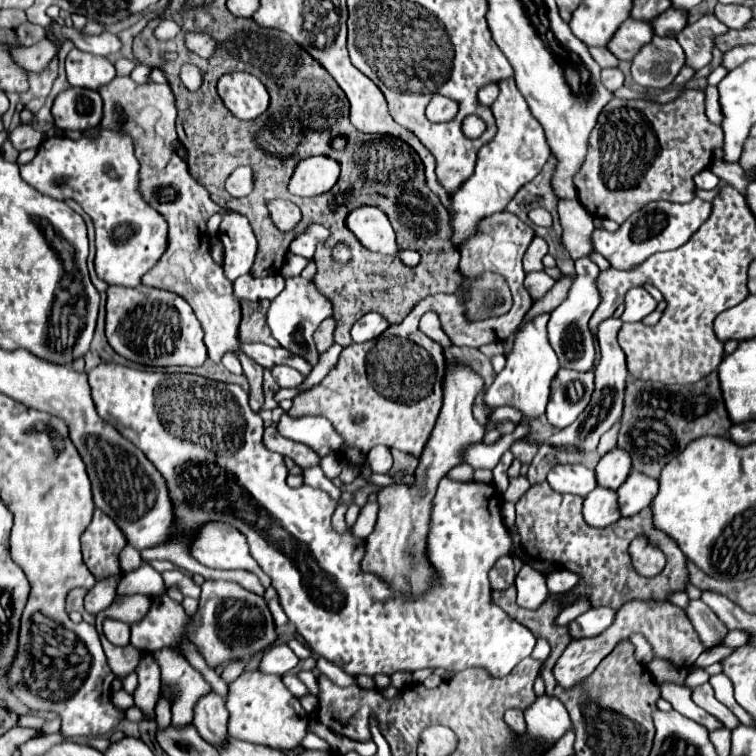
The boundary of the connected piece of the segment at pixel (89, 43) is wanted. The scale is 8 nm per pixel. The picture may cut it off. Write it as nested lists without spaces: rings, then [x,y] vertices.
[[[65,29],[65,37],[71,39],[77,49],[93,53],[93,55],[101,55],[101,57],[113,55],[113,53],[121,51],[121,47],[123,47],[121,39],[109,31],[103,31],[101,35],[85,37],[85,35],[79,35],[79,31],[75,31],[75,29]]]

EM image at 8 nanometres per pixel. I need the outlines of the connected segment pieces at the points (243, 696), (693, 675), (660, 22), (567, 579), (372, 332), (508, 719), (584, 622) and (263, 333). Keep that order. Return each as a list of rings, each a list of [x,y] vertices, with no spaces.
[[[245,671],[237,681],[229,685],[227,697],[229,709],[229,735],[233,739],[243,739],[247,743],[275,747],[275,749],[295,749],[301,745],[307,735],[309,713],[301,707],[299,699],[295,699],[287,687],[283,685],[279,675],[265,675],[261,671]]]
[[[698,669],[688,674],[686,685],[693,688],[709,681],[710,676],[704,669]]]
[[[667,9],[663,15],[659,15],[657,19],[651,21],[651,27],[655,31],[655,35],[675,35],[679,33],[685,23],[687,23],[687,13],[681,9]]]
[[[565,569],[551,571],[545,577],[547,577],[547,589],[551,593],[567,593],[579,581],[579,575],[571,573],[571,571],[565,571]]]
[[[367,313],[353,325],[351,337],[355,343],[365,343],[365,341],[379,337],[387,327],[389,327],[389,323],[387,323],[387,319],[383,319],[383,315]]]
[[[509,709],[505,713],[505,723],[515,731],[515,733],[521,733],[525,731],[525,719],[523,719],[523,711],[519,709]]]
[[[593,607],[573,619],[567,629],[571,639],[583,639],[583,637],[595,637],[601,631],[605,631],[615,619],[615,611],[611,607]]]
[[[264,299],[260,303],[245,303],[241,307],[241,325],[239,325],[241,343],[265,343],[271,347],[279,347],[265,321],[269,306],[270,301]]]

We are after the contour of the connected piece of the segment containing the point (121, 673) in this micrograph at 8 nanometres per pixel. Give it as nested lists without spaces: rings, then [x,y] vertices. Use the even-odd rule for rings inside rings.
[[[100,634],[100,641],[109,666],[116,678],[122,681],[129,673],[135,671],[135,667],[139,663],[139,657],[141,657],[141,650],[131,644],[125,647],[114,646],[104,634]]]

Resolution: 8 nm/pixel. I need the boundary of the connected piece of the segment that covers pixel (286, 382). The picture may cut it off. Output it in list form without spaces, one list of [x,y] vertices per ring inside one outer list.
[[[286,365],[276,366],[276,382],[279,387],[299,387],[303,381],[305,377],[297,369]]]

